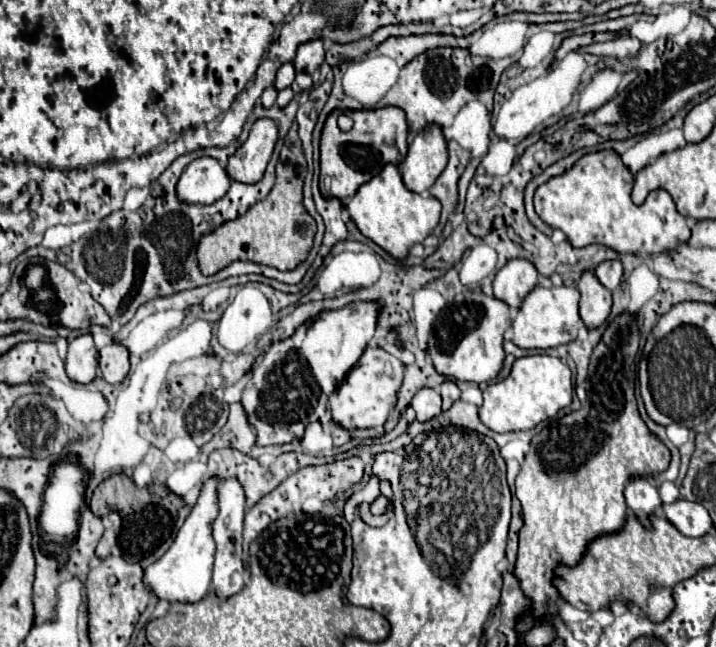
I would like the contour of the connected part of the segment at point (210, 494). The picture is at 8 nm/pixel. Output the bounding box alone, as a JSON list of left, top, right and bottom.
[143,477,219,603]

